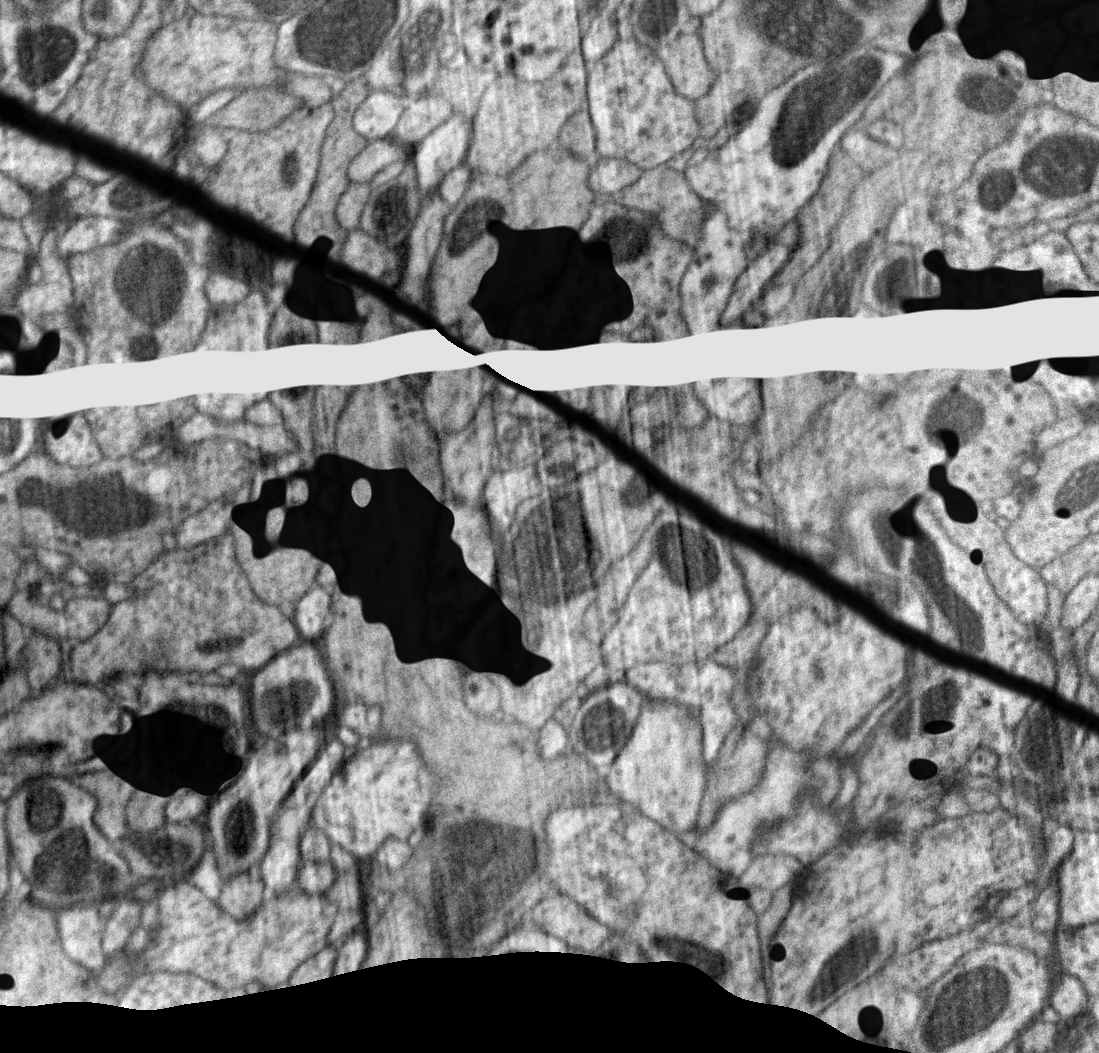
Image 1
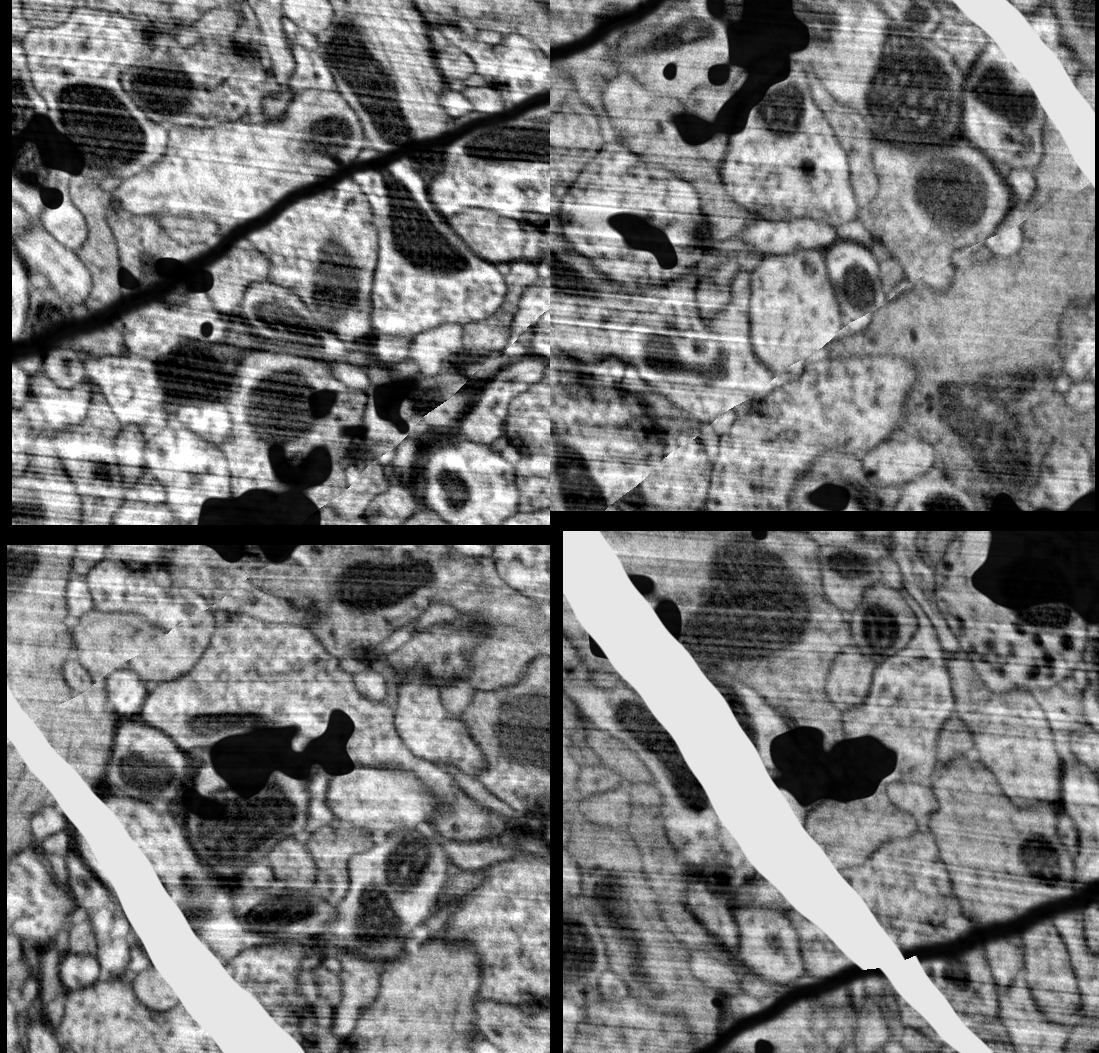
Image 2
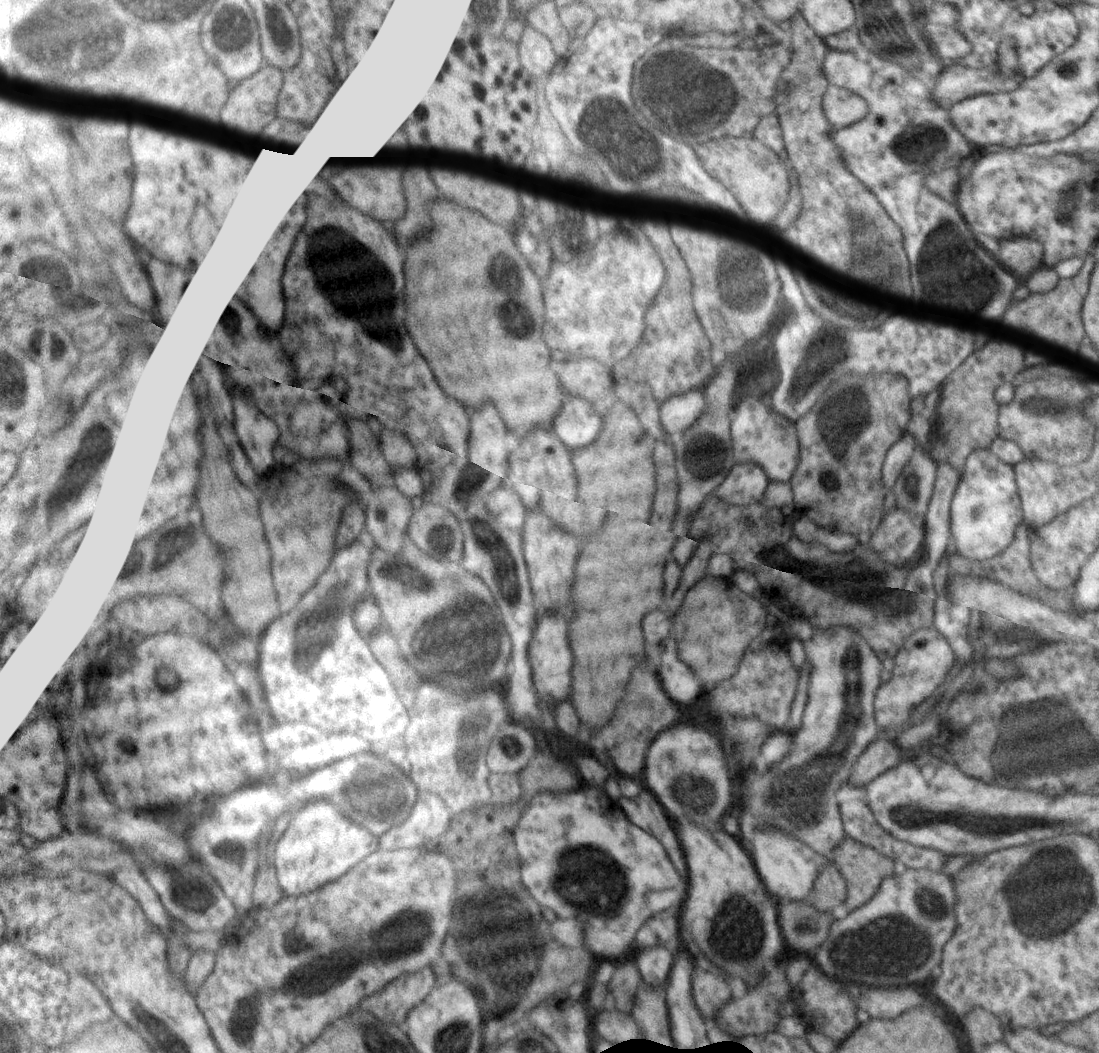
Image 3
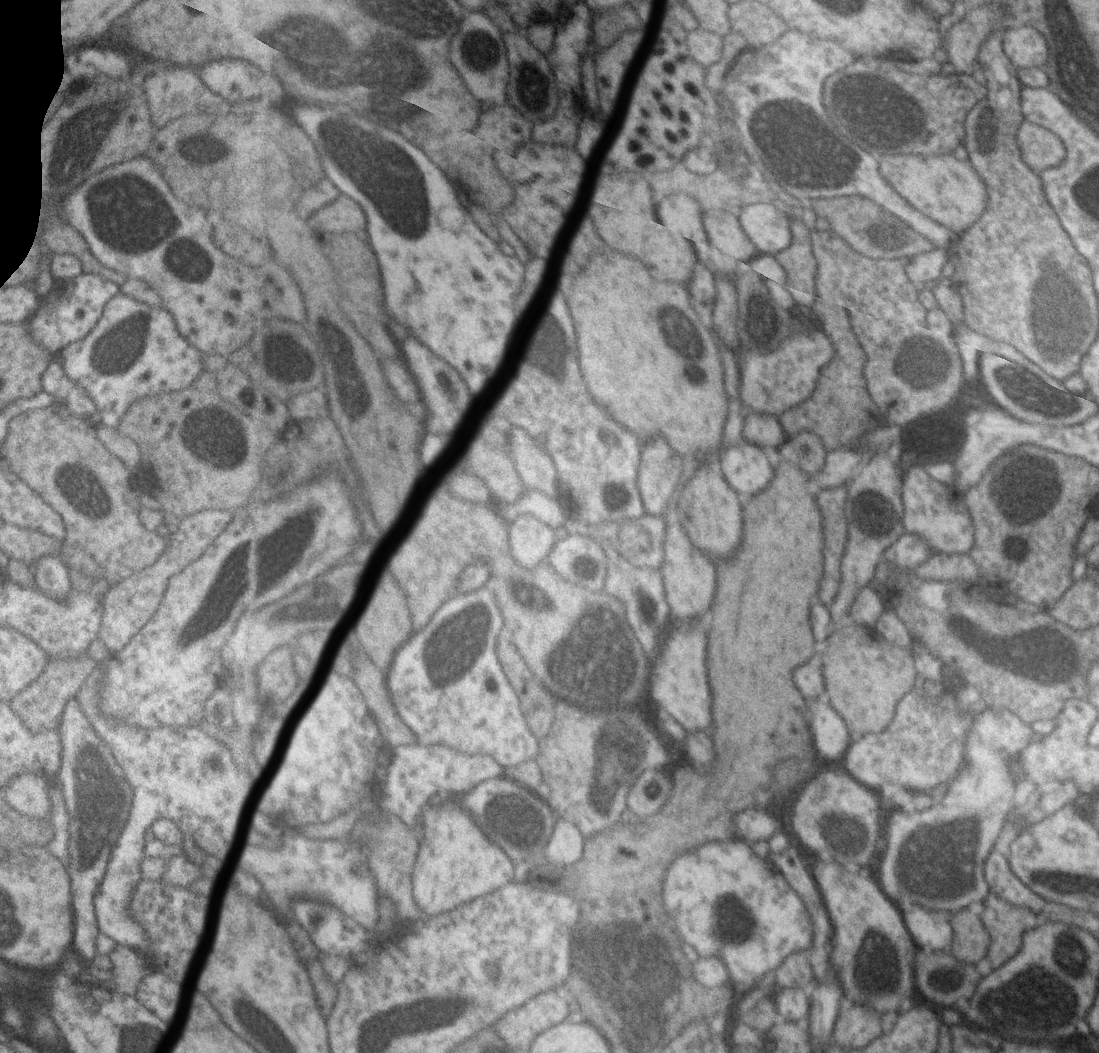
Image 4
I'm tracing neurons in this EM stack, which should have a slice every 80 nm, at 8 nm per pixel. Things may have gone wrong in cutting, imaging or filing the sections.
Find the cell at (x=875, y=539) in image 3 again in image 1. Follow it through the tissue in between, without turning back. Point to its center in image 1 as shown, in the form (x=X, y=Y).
(x=71, y=444)

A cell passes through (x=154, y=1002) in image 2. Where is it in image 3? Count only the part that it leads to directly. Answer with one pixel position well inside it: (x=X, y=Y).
(x=712, y=991)

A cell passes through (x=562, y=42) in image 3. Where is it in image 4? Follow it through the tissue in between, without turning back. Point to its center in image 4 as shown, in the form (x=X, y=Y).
(x=707, y=1)

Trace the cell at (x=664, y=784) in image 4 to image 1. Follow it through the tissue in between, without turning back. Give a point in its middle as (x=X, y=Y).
(x=481, y=698)

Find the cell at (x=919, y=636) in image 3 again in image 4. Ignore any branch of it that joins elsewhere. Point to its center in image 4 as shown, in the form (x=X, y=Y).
(x=1062, y=756)

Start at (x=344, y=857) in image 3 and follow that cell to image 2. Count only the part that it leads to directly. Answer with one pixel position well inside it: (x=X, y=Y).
(x=795, y=318)

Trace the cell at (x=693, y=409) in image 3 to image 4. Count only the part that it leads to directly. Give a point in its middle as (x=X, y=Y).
(x=839, y=464)

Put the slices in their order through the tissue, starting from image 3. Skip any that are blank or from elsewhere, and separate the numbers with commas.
3, 4, 1, 2

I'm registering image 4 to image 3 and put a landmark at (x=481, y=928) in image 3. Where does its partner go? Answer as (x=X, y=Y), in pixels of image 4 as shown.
(x=619, y=967)

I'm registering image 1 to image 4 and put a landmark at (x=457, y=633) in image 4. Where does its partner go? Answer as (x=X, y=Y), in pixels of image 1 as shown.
(x=686, y=549)

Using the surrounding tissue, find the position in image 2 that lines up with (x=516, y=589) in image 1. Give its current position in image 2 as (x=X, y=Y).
(x=950, y=148)

